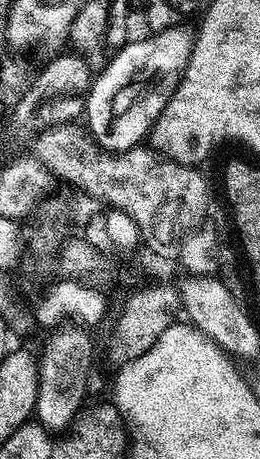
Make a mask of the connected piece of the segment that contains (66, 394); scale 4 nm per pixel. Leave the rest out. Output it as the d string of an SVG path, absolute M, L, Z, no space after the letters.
M60 326L38 352L40 381L36 399L35 419L49 430L64 430L80 415L88 396L88 379L92 376L92 340L84 326Z

